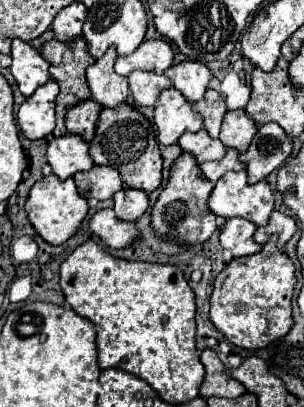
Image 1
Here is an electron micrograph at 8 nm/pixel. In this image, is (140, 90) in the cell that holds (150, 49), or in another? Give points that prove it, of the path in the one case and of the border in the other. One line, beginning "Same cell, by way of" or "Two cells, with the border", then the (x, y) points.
Two cells, with the border (127, 77), (129, 74), (131, 74), (131, 72), (137, 70), (144, 70), (147, 72), (152, 72), (160, 75), (164, 74)

